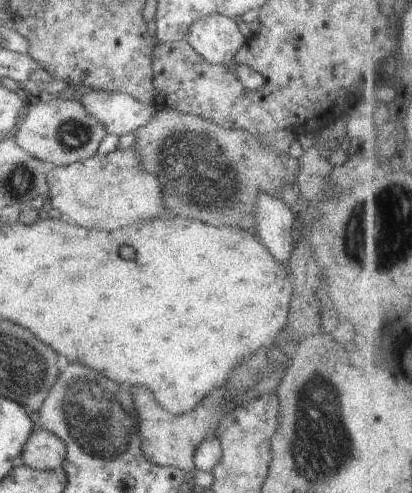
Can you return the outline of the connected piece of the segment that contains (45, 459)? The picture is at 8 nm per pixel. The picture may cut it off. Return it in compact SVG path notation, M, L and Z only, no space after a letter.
M35 427L19 461L34 470L55 471L66 463L66 445L51 431Z

